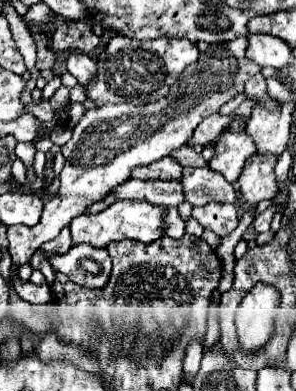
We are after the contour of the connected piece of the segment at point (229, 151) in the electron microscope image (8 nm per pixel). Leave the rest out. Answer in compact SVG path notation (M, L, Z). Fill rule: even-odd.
M224 131L214 147L216 153L210 159L210 169L224 175L226 181L230 183L238 179L246 159L256 151L256 145L252 143L252 139L248 139L246 131L238 131L238 133Z

